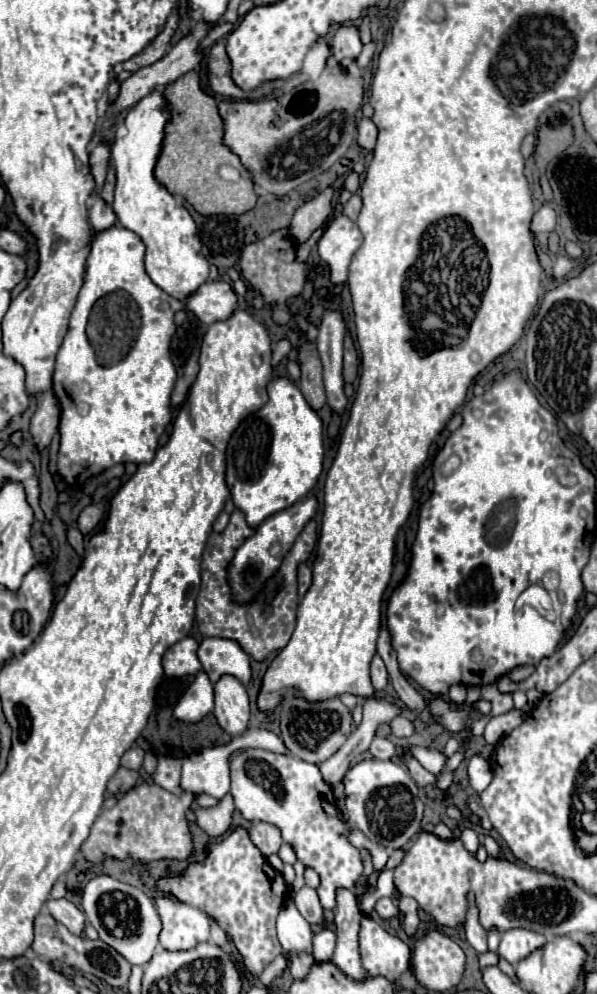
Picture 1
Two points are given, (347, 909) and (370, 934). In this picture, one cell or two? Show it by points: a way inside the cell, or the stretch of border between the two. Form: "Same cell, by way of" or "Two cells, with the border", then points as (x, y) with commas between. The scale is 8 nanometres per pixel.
Two cells, with the border (362, 915), (362, 919), (360, 919), (359, 948), (361, 958), (363, 961), (363, 968), (367, 971), (368, 977)

